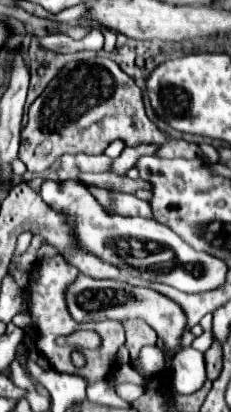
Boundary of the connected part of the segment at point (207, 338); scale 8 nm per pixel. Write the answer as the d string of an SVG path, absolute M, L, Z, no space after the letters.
M204 315L204 317L202 317L202 329L203 333L194 339L191 346L205 353L213 342L212 315Z

